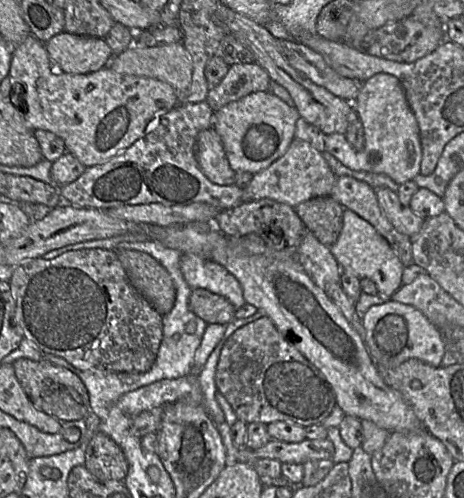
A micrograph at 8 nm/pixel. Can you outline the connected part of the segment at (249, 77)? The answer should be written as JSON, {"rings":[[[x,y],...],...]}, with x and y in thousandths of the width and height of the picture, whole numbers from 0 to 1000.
{"rings":[[[552,124],[496,131],[476,165],[453,177],[442,203],[466,225],[496,205],[552,185],[575,185],[584,157]]]}

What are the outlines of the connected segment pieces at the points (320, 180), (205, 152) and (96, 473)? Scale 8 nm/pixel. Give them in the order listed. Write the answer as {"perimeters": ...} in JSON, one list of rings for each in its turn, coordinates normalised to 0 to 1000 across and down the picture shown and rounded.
{"perimeters":[[[[634,279],[606,315],[545,351],[524,378],[522,404],[580,398],[636,418],[666,400],[711,394],[724,357],[726,353],[698,319],[696,305],[683,303],[659,283]]],[[[461,255],[429,265],[420,309],[433,341],[453,363],[472,371],[504,369],[509,345],[494,331],[476,277]]],[[[209,865],[190,884],[179,936],[216,968],[267,968],[278,942],[259,896],[218,865]]]]}

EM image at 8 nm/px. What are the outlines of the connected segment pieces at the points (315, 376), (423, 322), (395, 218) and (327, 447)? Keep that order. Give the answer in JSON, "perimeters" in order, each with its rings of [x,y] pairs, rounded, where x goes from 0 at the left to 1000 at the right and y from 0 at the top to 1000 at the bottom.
{"perimeters":[[[[565,633],[511,659],[487,683],[466,737],[463,771],[496,811],[513,843],[573,853],[614,845],[651,857],[692,851],[724,813],[722,791],[694,749],[599,665],[586,643]]],[[[838,600],[795,616],[778,635],[782,681],[810,735],[851,737],[879,721],[901,721],[946,737],[961,707],[946,663],[894,616]]],[[[819,376],[808,384],[819,418],[849,458],[862,468],[894,476],[914,440],[890,426],[881,414],[869,412],[856,386],[834,376]]],[[[657,882],[642,890],[582,884],[573,894],[550,904],[556,922],[591,922],[603,930],[655,932],[664,926],[713,924],[720,896],[711,884]]]]}

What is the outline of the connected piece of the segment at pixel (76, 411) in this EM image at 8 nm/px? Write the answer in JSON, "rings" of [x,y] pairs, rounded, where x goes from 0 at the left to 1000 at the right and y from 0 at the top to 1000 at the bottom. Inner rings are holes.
{"rings":[[[43,719],[32,723],[26,735],[39,767],[82,823],[134,845],[183,841],[196,829],[183,773],[149,743],[121,735],[99,721],[71,725]]]}

